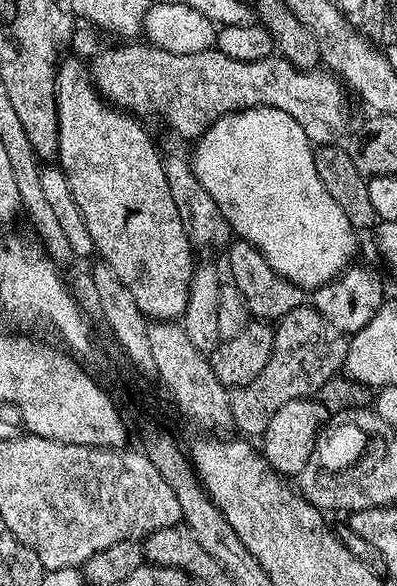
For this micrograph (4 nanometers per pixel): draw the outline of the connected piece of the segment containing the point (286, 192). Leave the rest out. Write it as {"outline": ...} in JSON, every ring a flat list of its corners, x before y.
{"outline":[[248,108,245,112,231,112,230,115,215,120,198,137,194,147,190,152,192,169,198,182,202,182,202,186,206,186,206,194,210,194,210,198,214,198,218,210,226,218,228,225,232,227,233,233,239,239,253,244,264,255,266,262,270,262,270,266,275,272,282,274,282,278,294,282,299,288,309,290,321,288,323,284,329,284,334,277,340,275,345,268,353,263,352,255,356,252,357,229,352,227,350,218,344,217,342,209,336,205,334,198,330,198,326,186,322,186,322,178,318,178,318,170,314,170,314,145,306,138,302,126,298,126,298,122,294,122,294,118,282,114,282,110,277,108]]}

